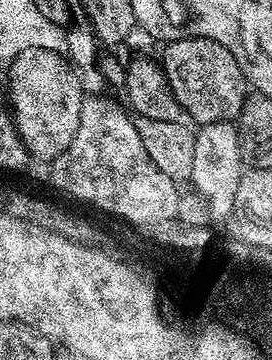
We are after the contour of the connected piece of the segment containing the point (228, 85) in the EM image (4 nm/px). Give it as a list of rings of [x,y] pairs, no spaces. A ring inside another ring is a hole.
[[[190,36],[172,40],[164,48],[167,49],[161,55],[161,63],[167,79],[196,125],[232,121],[238,117],[249,95],[249,81],[237,58],[233,58],[221,42],[213,42],[208,36]]]

